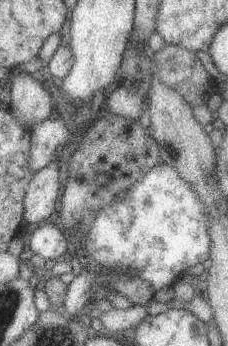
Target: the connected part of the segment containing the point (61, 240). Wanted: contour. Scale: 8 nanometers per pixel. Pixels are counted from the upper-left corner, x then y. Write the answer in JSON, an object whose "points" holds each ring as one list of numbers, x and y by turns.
{"points":[[45,222,30,234,30,248,34,254,47,261,55,261,68,250,66,232,61,232,50,222]]}

